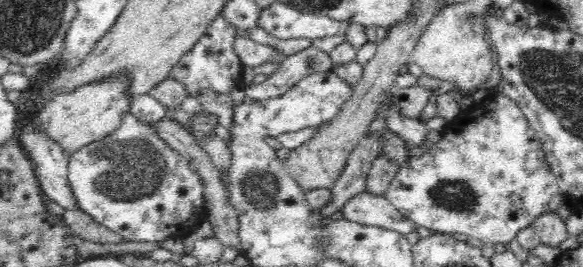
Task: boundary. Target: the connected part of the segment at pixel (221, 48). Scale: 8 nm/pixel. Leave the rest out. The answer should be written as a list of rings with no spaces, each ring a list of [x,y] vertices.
[[[222,16],[216,18],[208,26],[206,34],[198,40],[198,44],[194,44],[194,48],[182,56],[178,66],[174,66],[174,70],[170,72],[170,78],[176,78],[178,82],[182,82],[190,96],[196,96],[204,88],[216,90],[218,94],[230,94],[232,88],[244,86],[242,84],[242,68],[244,68],[244,64],[240,62],[238,54],[234,52],[236,34],[238,34],[236,28],[226,24],[226,20]]]

